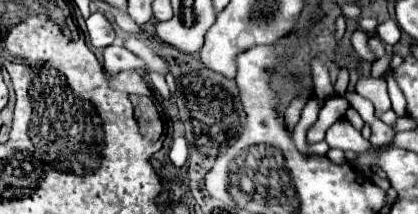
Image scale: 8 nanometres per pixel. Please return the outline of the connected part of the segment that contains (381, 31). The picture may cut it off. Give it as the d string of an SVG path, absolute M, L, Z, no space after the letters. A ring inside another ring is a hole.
M393 18L380 24L376 29L376 33L389 46L395 45L401 37L401 29Z

